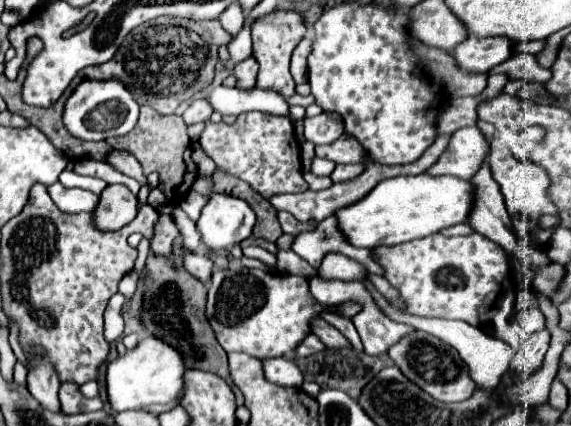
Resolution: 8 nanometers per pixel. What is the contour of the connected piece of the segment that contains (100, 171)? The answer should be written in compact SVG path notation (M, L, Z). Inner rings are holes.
M82 158L82 160L78 160L74 164L74 172L76 174L82 174L82 176L96 176L96 178L104 180L106 184L124 184L124 186L128 186L128 190L132 190L132 194L138 194L138 190L140 190L140 182L136 182L130 176L120 174L118 170L114 170L106 162Z

